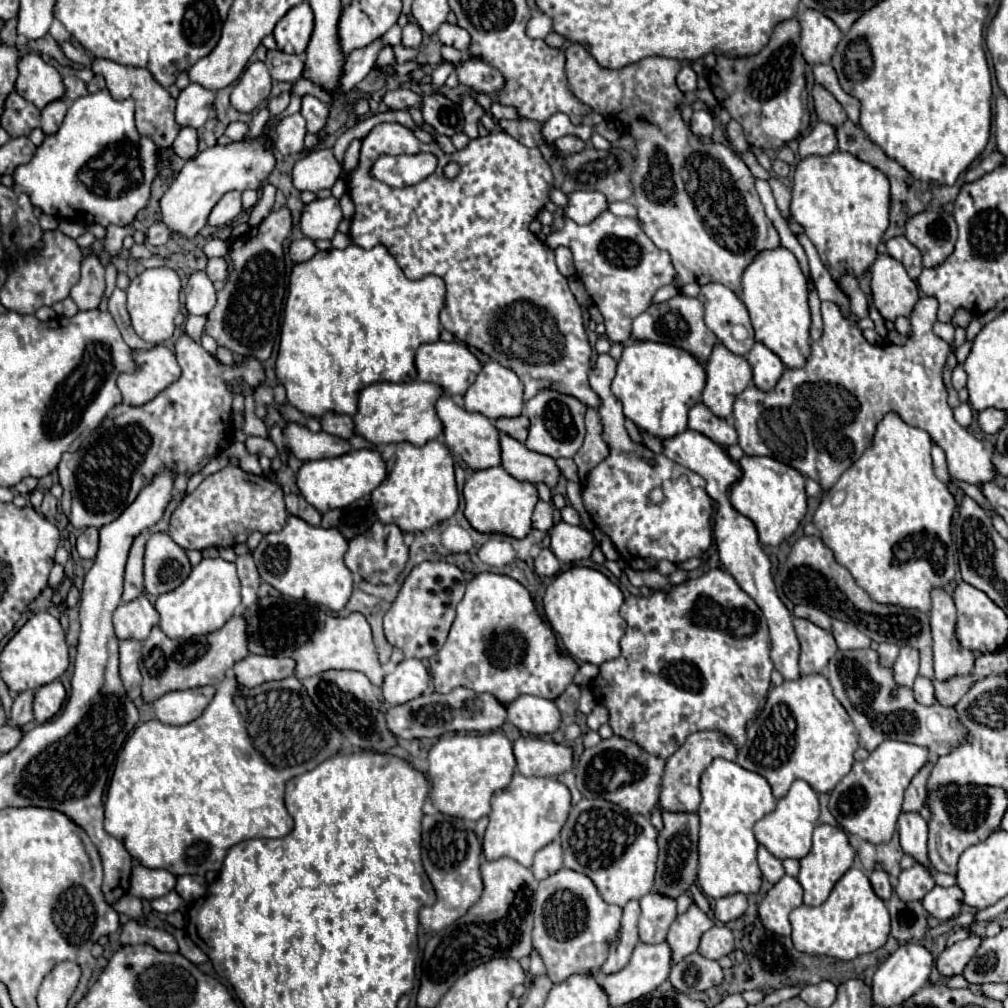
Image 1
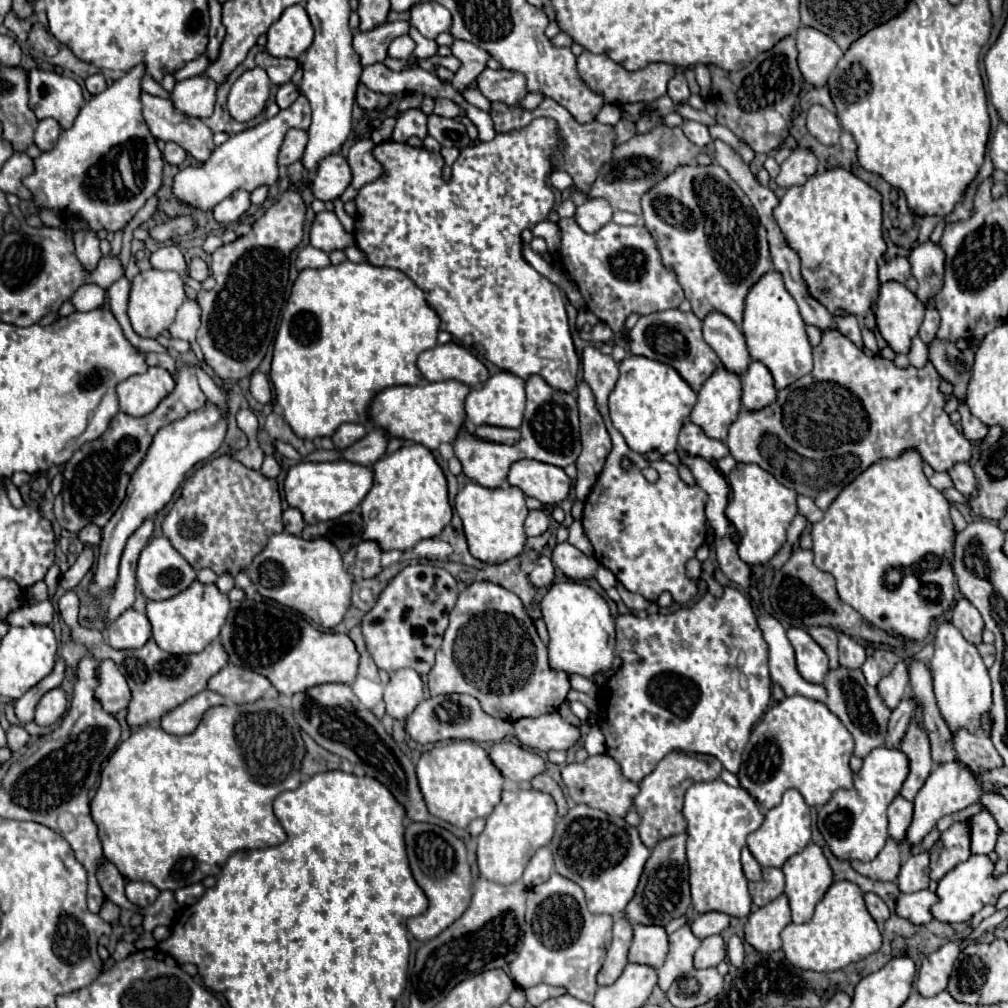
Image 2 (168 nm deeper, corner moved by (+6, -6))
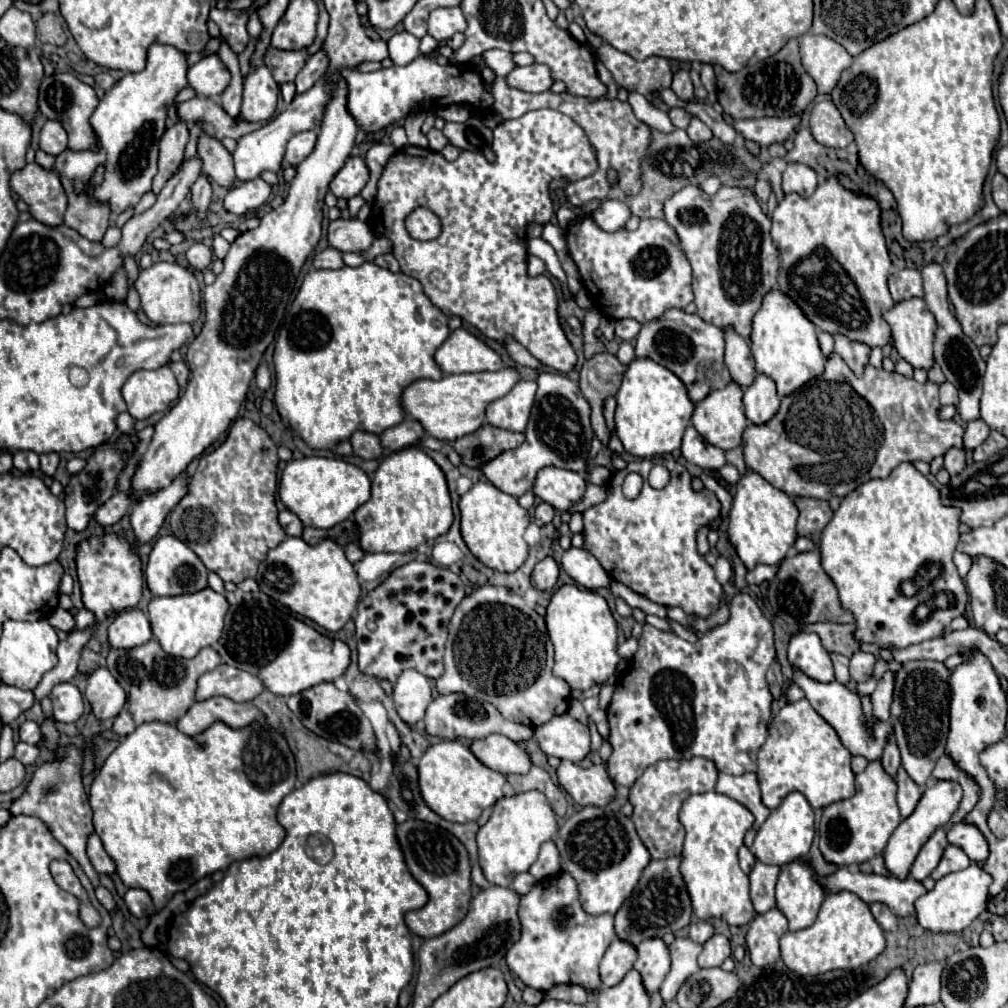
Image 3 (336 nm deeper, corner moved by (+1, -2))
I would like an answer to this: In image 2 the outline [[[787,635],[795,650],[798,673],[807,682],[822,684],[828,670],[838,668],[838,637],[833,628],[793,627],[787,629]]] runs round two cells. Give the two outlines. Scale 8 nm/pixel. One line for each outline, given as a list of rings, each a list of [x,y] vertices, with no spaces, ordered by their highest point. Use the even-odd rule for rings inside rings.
[[[807,626],[805,629],[812,639],[818,642],[822,650],[829,658],[829,669],[836,669],[839,666],[838,637],[833,628],[824,626]]]
[[[805,628],[787,629],[788,640],[795,650],[795,664],[800,676],[815,684],[822,684],[829,670],[829,658]]]

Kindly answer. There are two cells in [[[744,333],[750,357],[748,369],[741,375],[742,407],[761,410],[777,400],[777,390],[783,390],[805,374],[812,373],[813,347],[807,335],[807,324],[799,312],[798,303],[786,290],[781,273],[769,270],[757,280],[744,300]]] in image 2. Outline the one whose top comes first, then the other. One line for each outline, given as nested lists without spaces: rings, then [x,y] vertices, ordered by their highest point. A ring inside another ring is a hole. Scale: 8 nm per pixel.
[[[769,270],[750,287],[744,300],[741,329],[750,357],[767,366],[777,390],[783,390],[801,376],[812,373],[813,347],[808,339],[807,324],[802,319],[798,303],[786,290],[780,272]]]
[[[750,361],[748,369],[741,375],[741,383],[741,403],[747,410],[761,410],[777,400],[774,377],[762,362]]]

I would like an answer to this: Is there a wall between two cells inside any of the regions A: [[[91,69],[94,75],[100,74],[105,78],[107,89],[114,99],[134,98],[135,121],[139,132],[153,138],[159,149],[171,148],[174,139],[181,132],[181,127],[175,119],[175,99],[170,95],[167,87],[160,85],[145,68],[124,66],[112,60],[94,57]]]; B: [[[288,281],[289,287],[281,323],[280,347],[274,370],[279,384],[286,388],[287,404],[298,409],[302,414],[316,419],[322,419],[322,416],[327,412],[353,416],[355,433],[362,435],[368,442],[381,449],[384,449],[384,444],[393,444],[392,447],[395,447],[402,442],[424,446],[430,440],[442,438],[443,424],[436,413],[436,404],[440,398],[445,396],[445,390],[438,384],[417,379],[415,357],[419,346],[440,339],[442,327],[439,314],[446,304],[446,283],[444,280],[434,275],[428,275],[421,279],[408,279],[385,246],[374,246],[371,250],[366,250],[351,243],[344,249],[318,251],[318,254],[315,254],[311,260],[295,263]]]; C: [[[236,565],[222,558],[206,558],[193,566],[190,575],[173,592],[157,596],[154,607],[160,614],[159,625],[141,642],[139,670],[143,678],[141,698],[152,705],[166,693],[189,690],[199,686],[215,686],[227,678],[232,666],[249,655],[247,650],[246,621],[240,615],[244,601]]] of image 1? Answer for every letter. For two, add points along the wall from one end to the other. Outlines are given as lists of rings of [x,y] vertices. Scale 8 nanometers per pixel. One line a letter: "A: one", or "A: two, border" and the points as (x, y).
A: one
B: two, border (417, 379), (399, 382), (378, 381), (367, 385), (358, 395), (357, 410), (353, 417)
C: two, border (239, 614), (235, 614), (216, 631), (188, 638), (169, 637), (159, 625)

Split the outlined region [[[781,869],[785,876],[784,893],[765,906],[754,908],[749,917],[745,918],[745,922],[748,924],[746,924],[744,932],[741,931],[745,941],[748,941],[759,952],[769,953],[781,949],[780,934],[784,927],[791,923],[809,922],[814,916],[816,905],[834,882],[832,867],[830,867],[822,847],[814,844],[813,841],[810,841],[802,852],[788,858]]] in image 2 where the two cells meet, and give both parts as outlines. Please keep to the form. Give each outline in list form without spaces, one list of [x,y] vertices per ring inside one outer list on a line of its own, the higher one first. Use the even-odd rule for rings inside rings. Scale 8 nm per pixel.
[[[810,841],[802,852],[788,858],[786,863],[781,866],[781,869],[785,876],[784,893],[789,898],[792,923],[809,922],[814,916],[816,905],[822,900],[822,897],[834,882],[832,867],[830,867],[822,847]]]
[[[782,893],[765,906],[754,908],[745,922],[748,924],[741,935],[756,951],[769,953],[781,949],[780,934],[792,923],[788,896]]]

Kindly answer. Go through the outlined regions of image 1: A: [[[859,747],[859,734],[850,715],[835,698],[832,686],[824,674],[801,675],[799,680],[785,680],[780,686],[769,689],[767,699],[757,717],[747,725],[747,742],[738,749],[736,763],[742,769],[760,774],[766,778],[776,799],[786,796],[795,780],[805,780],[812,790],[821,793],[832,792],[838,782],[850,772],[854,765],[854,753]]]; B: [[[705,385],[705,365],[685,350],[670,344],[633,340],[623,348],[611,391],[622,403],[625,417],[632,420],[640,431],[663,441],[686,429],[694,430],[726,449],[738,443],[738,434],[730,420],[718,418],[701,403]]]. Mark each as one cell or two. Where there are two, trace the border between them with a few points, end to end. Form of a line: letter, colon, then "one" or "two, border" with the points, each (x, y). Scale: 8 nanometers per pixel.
A: one
B: two, border (700, 403), (696, 403), (689, 410), (686, 422), (687, 428)

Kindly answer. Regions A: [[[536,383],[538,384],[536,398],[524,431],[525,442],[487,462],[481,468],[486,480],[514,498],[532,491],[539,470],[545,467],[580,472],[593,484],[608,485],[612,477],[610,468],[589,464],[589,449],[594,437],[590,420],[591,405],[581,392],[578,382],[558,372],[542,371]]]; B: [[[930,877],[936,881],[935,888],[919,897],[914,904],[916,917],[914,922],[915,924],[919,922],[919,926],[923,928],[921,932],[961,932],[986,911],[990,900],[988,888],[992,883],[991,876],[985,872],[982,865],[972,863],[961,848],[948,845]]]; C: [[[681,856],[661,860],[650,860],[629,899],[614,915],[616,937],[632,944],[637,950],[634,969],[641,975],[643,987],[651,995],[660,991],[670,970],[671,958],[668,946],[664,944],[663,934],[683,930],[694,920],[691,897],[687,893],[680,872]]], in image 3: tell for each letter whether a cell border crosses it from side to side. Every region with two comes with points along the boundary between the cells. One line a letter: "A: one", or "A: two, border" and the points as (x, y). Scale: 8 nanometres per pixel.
A: one
B: two, border (972, 863), (962, 869), (947, 873), (936, 881)
C: two, border (662, 939), (660, 937), (650, 937), (643, 939), (635, 946)

